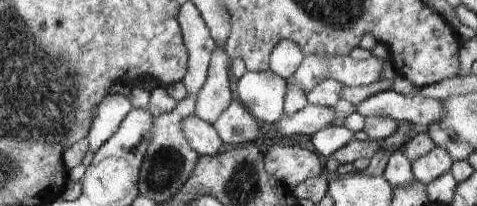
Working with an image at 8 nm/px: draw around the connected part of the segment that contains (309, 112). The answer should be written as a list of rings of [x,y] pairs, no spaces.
[[[309,104],[292,117],[289,114],[283,114],[276,122],[277,130],[283,136],[293,136],[293,134],[312,135],[319,129],[329,126],[335,118],[337,116],[333,107]]]

